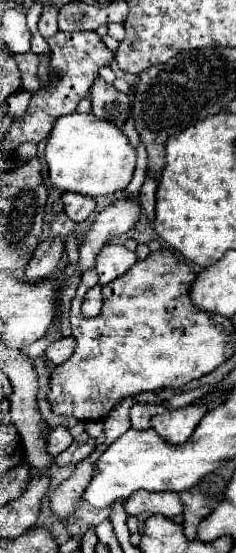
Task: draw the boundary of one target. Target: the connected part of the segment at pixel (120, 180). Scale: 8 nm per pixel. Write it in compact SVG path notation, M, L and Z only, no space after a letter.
M71 113L71 115L63 115L63 117L55 119L53 129L49 133L47 147L45 147L45 161L49 165L49 179L51 179L53 187L57 187L61 191L87 195L87 197L99 197L99 195L117 193L127 187L127 183L131 181L133 171L135 171L137 155L135 155L135 149L129 145L127 137L121 133L121 129L117 129L113 123L101 121L91 113L89 115Z

